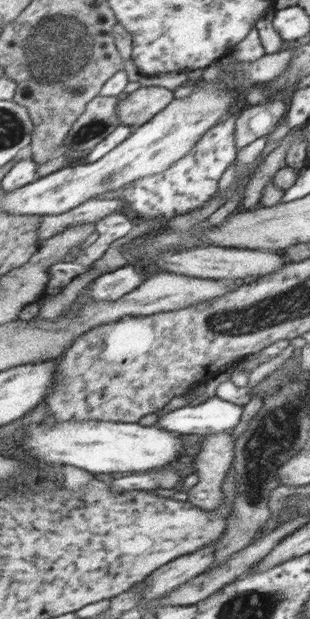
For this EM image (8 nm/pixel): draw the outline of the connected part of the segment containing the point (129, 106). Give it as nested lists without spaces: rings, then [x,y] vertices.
[[[161,86],[140,87],[118,104],[122,125],[137,128],[174,101],[174,91]]]

